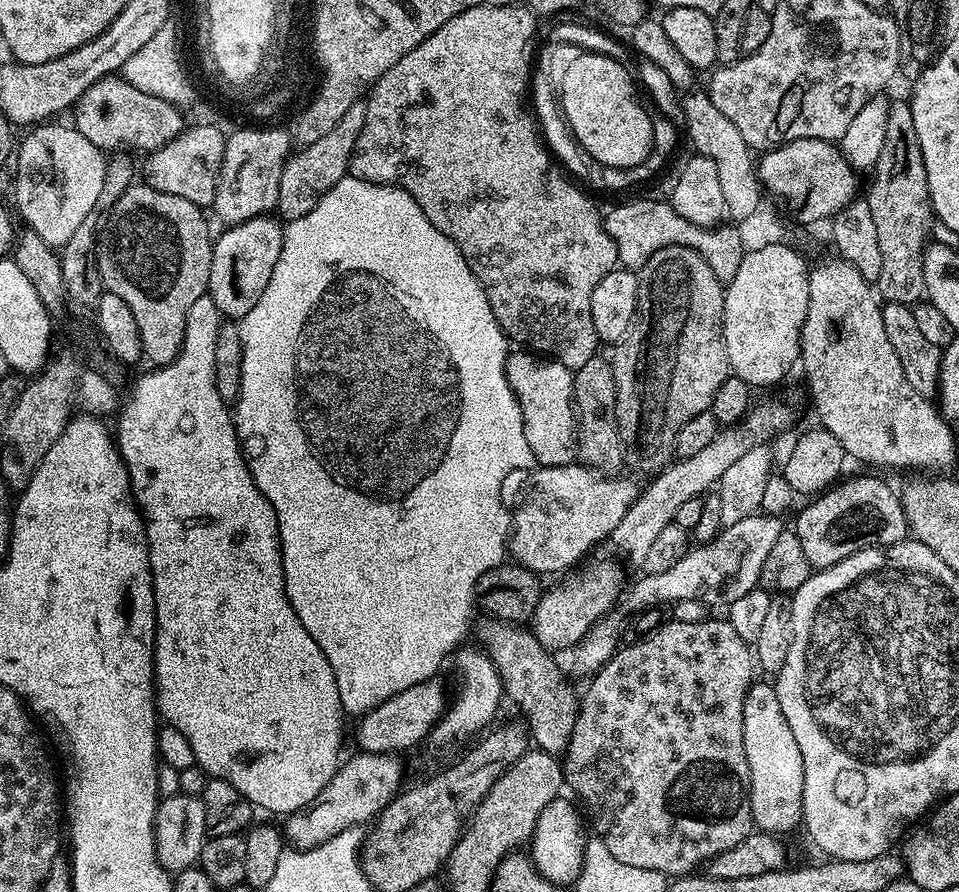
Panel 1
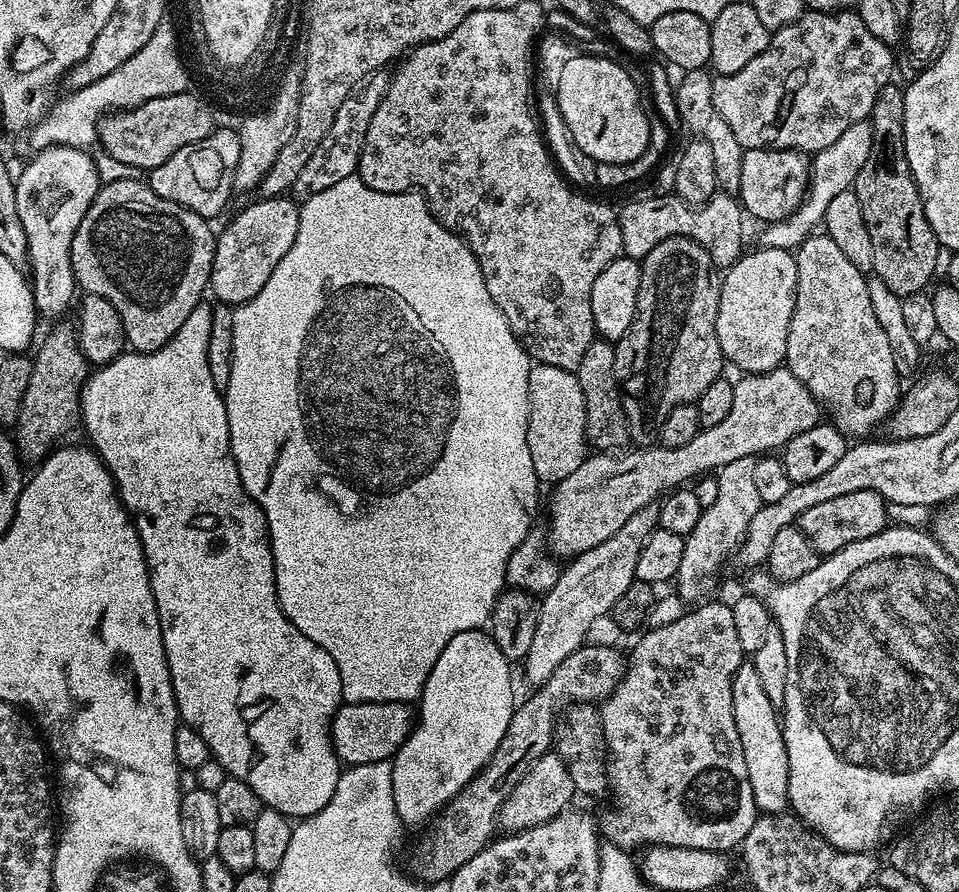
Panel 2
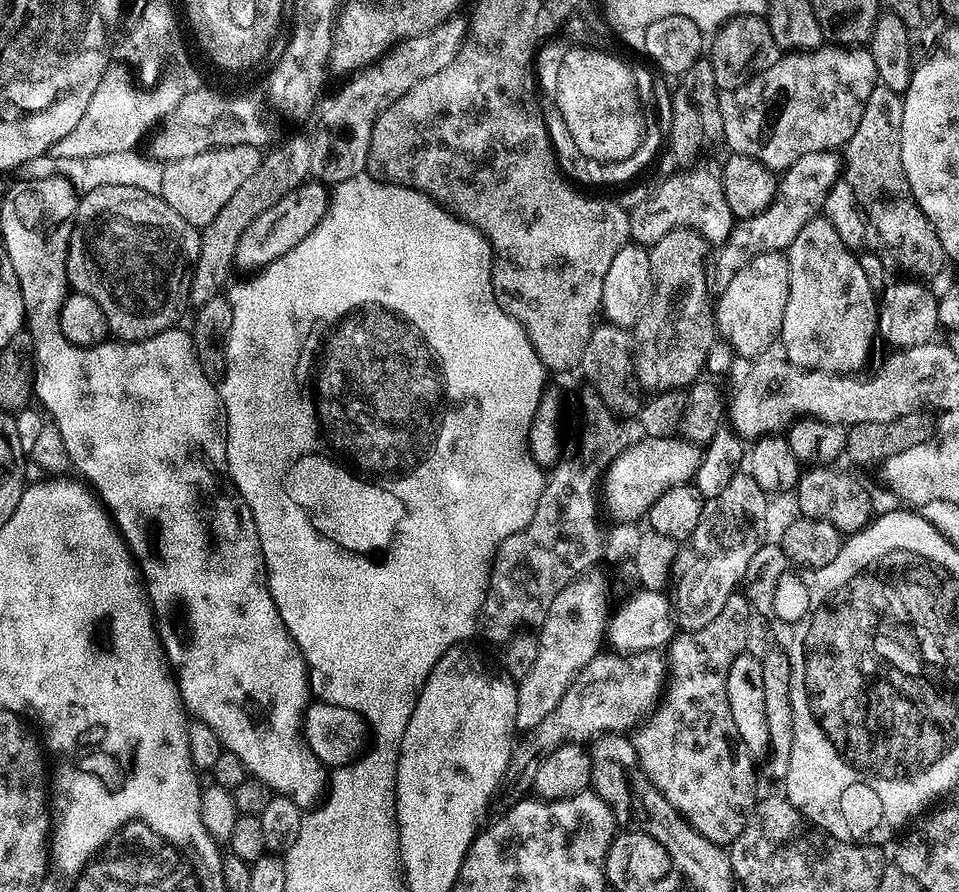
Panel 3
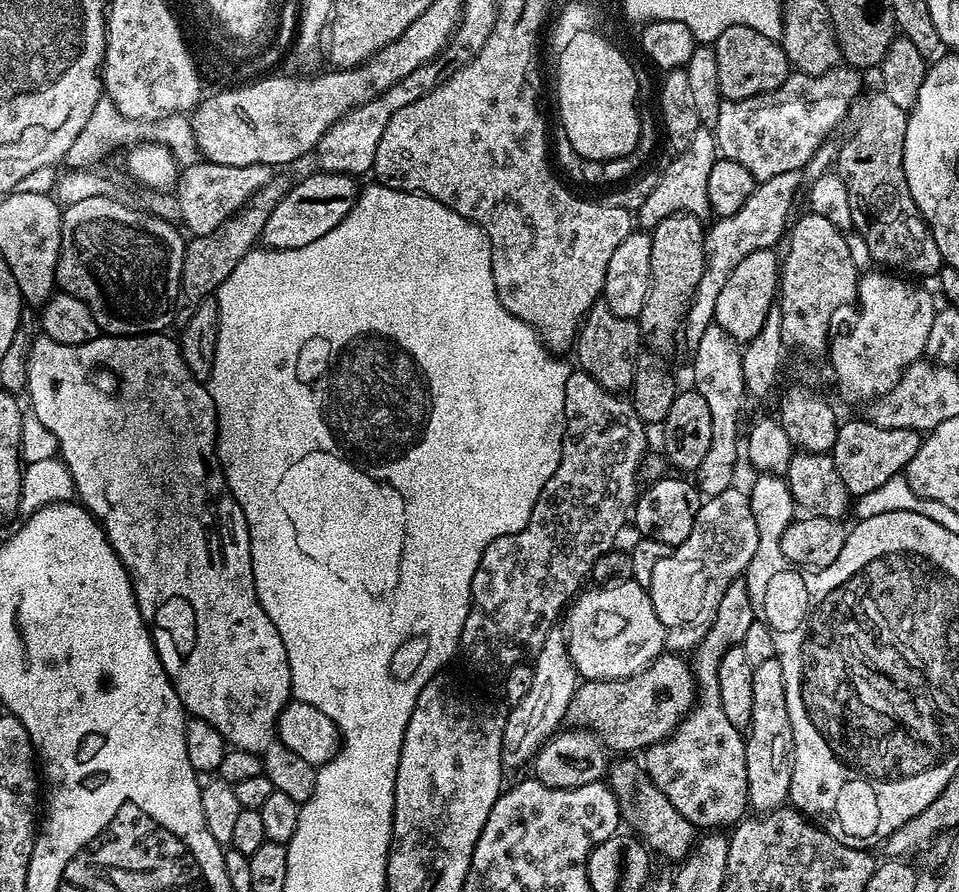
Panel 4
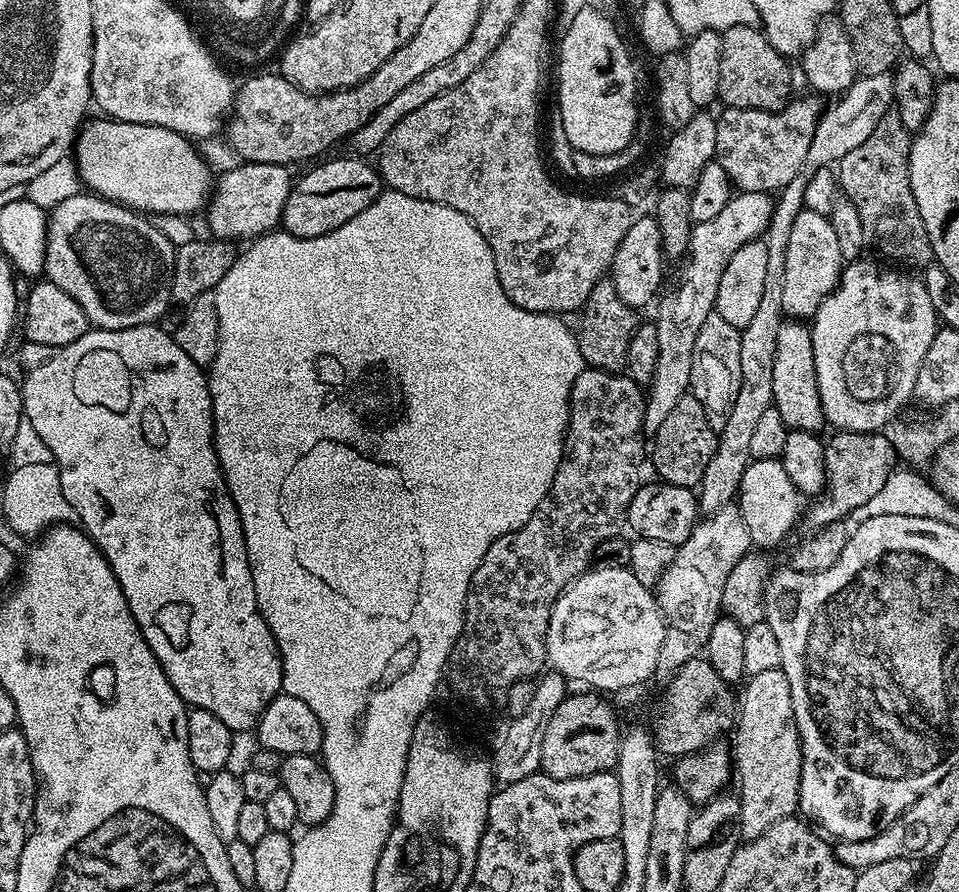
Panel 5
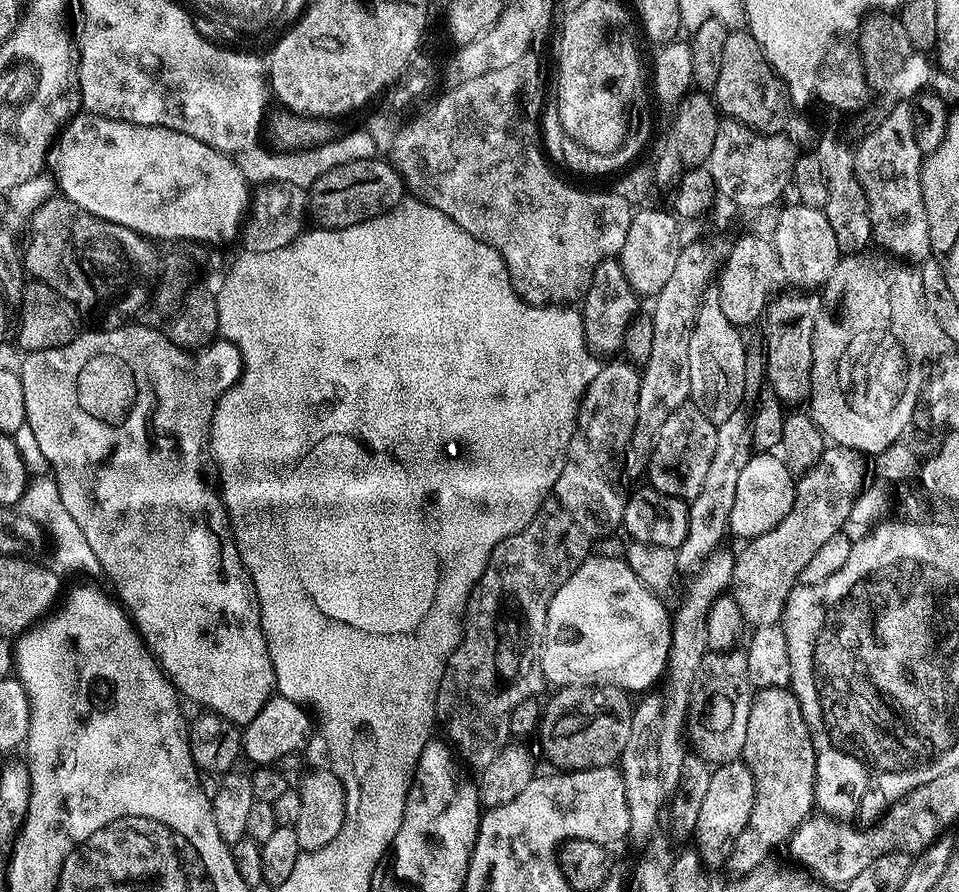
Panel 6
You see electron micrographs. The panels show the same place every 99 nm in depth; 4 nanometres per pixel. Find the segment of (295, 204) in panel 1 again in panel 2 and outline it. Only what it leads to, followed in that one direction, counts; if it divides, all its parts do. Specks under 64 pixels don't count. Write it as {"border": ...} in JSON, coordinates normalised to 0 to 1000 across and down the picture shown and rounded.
{"border":[[[404,80],[388,82],[370,103],[365,104],[357,119],[352,119],[352,128],[348,128],[348,141],[344,141],[340,155],[332,159],[327,173],[323,173],[323,182],[319,182],[315,195],[311,195],[311,200],[304,205],[302,215],[310,225],[322,224],[327,217],[336,217],[336,213],[357,204],[357,200],[372,196],[377,164],[382,159],[382,146],[386,146],[386,132],[390,132],[390,123],[394,123],[403,105],[406,89]]]}

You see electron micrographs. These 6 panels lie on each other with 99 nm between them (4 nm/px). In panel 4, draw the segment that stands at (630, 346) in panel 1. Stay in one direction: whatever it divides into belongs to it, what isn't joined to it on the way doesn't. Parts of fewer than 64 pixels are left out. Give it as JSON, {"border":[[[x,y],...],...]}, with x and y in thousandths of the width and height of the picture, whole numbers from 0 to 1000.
{"border":[[[709,239],[692,244],[679,257],[678,307],[680,320],[665,355],[668,373],[674,378],[677,391],[689,397],[704,388],[706,378],[713,367],[713,354],[722,342],[722,332],[734,306],[734,261],[733,248],[724,241]]]}

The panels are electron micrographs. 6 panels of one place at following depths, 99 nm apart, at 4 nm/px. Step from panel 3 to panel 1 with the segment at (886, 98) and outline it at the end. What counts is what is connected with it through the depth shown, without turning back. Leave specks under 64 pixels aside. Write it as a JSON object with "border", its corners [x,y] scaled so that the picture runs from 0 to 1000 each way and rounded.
{"border":[[[931,111],[927,115],[924,159],[920,159],[920,173],[908,197],[903,223],[920,284],[920,307],[916,307],[911,316],[912,326],[919,337],[954,343],[965,335],[961,294],[970,269],[968,254],[974,251],[974,243],[966,204],[966,186],[961,182],[961,168],[953,146],[951,119],[946,111]]]}

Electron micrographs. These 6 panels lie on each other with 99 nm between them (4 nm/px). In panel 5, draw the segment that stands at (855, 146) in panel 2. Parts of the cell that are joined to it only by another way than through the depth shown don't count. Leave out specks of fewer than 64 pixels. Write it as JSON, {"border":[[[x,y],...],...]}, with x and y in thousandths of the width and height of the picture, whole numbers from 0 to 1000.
{"border":[[[772,215],[757,226],[756,233],[749,239],[749,244],[740,244],[740,249],[731,251],[723,250],[715,288],[717,297],[710,303],[705,324],[698,332],[687,333],[688,346],[682,355],[686,379],[686,410],[682,410],[682,424],[674,435],[673,485],[683,487],[686,478],[690,478],[692,470],[699,465],[699,460],[707,455],[707,446],[711,446],[718,438],[724,386],[732,361],[735,361],[736,354],[747,344],[753,303],[757,303],[757,294],[761,294],[761,289],[765,289],[765,284],[774,280],[778,271],[798,263],[804,248],[806,230],[806,221],[800,215]]]}

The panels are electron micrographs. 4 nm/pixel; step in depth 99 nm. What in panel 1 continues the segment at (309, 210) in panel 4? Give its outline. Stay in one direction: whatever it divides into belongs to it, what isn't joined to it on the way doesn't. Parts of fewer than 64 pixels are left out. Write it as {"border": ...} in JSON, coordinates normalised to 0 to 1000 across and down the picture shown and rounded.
{"border":[[[283,241],[259,246],[254,250],[241,252],[233,257],[230,265],[224,266],[219,289],[219,316],[216,332],[227,343],[230,355],[242,361],[253,359],[265,343],[269,343],[269,334],[273,334],[273,325],[282,316],[282,307],[286,307],[286,298],[290,298],[290,285],[294,285],[296,270],[295,252]]]}

